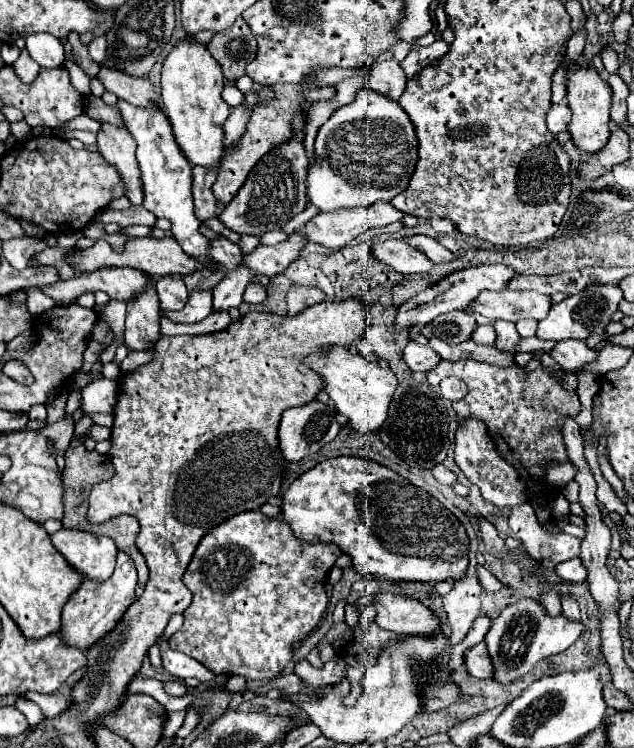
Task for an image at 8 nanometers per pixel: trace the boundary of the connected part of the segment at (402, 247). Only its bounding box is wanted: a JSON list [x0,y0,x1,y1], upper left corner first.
[372,241,432,273]

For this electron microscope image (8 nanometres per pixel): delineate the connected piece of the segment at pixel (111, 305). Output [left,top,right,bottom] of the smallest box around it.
[100,299,126,341]

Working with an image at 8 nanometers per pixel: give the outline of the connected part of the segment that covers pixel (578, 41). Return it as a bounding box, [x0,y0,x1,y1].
[564,29,586,65]

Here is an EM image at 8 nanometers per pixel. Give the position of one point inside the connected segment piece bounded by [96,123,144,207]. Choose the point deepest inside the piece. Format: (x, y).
(115, 144)

